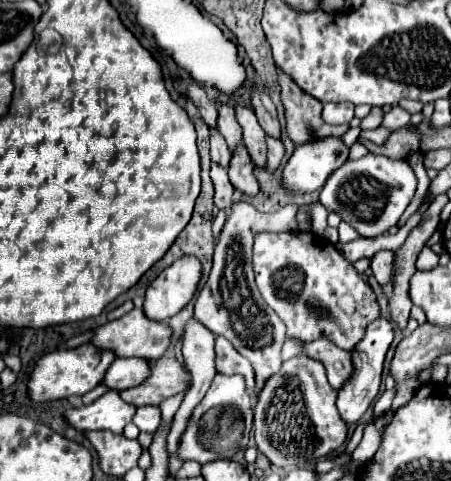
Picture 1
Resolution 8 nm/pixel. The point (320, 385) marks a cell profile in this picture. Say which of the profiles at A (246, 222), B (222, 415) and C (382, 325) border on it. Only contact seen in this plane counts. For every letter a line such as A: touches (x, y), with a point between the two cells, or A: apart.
A: touches (267, 379)
B: touches (252, 413)
C: touches (338, 410)

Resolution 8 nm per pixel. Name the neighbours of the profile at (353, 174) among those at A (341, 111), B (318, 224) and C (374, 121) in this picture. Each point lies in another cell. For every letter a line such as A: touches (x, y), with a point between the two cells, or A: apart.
A: apart
B: touches (323, 206)
C: apart

